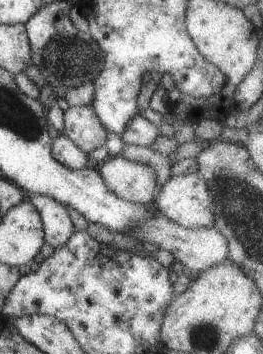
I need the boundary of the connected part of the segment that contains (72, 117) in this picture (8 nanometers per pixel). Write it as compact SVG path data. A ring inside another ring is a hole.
M69 106L63 113L65 129L63 135L68 137L81 151L91 153L104 145L107 130L103 127L95 110L91 106Z

